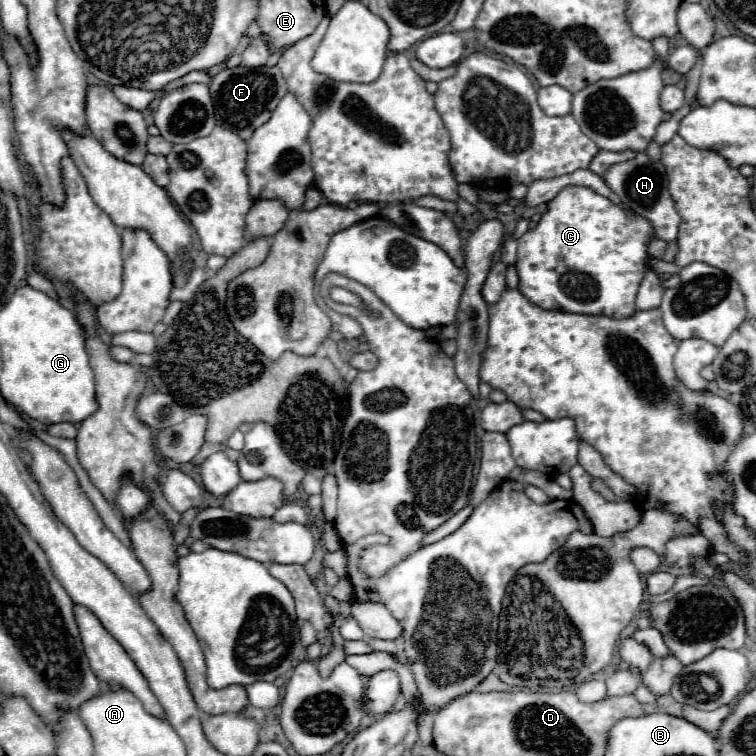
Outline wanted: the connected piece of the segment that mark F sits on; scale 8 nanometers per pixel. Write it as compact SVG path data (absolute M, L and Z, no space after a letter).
M278 67L224 69L218 75L214 75L210 91L216 107L216 123L220 127L236 131L236 135L240 135L242 139L250 139L252 131L272 117L272 111L276 109L280 99L288 93L284 77L280 75Z

